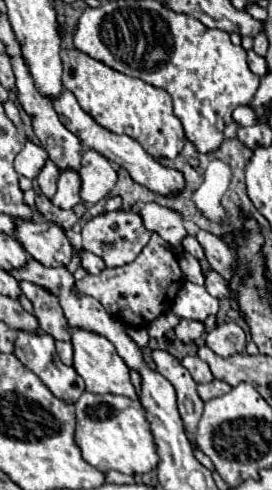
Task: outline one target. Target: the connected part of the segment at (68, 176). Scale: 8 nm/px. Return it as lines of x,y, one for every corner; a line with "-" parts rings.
62,171
60,179
58,179
58,191
52,199
52,203
60,209
72,209
78,203
82,203
80,199
80,177
76,171

